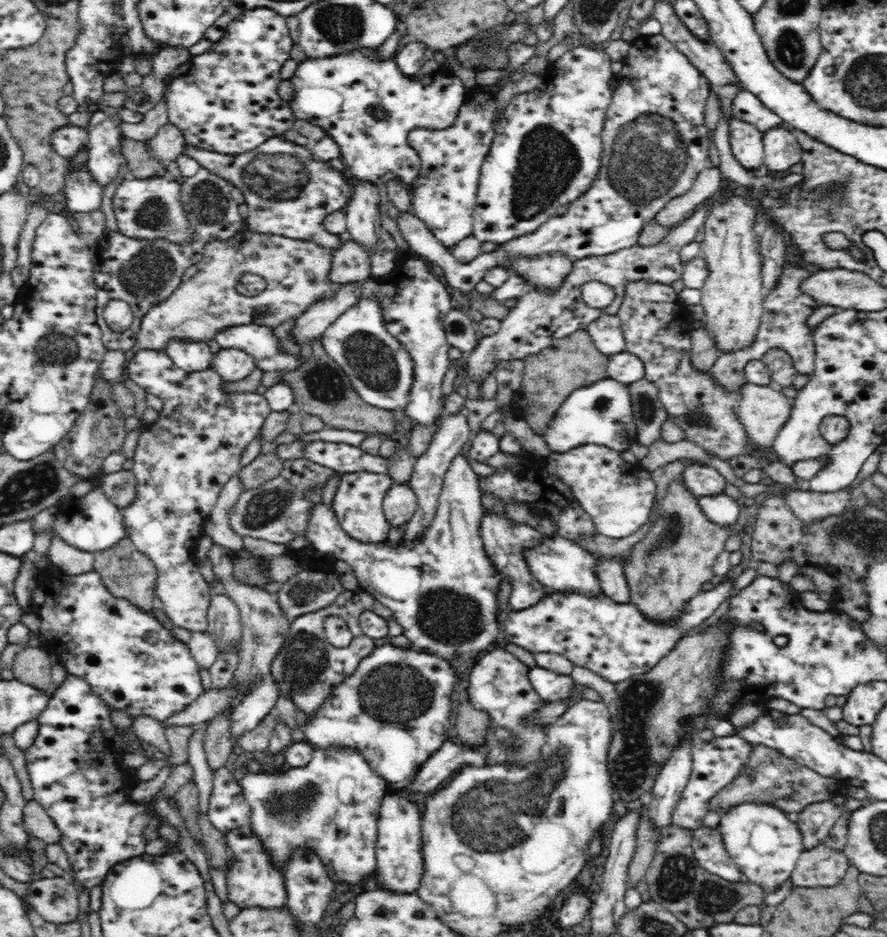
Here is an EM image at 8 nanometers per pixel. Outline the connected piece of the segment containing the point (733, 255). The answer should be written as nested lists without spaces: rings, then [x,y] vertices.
[[[740,195],[728,198],[720,206],[714,206],[704,220],[702,249],[709,273],[700,289],[699,304],[704,308],[706,317],[702,325],[721,352],[748,348],[756,338],[761,323],[767,291],[763,286],[763,264],[758,254],[758,242],[752,230],[752,220],[756,214],[758,208],[754,202]]]

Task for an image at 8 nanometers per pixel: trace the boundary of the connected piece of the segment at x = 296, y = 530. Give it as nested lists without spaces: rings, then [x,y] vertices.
[[[303,456],[294,460],[283,462],[282,470],[278,476],[263,482],[258,488],[245,489],[239,496],[234,510],[230,514],[230,527],[237,535],[263,538],[274,544],[287,545],[294,536],[305,536],[308,530],[308,510],[312,504],[322,501],[322,488],[330,476],[336,474],[332,468],[308,461]]]

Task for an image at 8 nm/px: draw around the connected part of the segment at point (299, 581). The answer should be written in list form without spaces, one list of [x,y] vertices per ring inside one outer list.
[[[304,569],[281,584],[276,600],[289,621],[322,610],[344,592],[339,578],[320,569]]]

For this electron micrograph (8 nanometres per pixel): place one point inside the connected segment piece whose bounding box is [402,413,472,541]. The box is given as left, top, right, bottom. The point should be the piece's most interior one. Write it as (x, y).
(427, 478)

